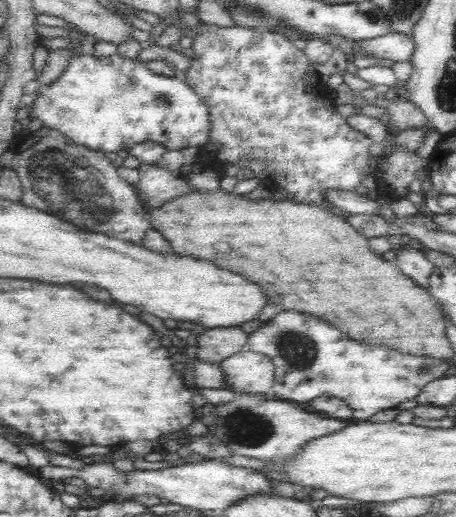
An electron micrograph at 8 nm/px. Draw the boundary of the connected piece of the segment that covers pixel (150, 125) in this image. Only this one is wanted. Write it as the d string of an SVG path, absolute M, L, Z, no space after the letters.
M113 54L111 56L104 56L104 58L97 58L94 55L79 55L69 60L69 65L65 68L65 71L59 78L53 83L43 86L40 90L37 90L37 98L33 102L33 106L29 108L29 119L32 122L32 126L43 126L64 134L71 142L88 148L89 150L106 152L119 152L119 150L130 151L135 145L143 142L152 142L163 145L167 150L181 150L181 148L187 148L188 146L200 147L207 142L209 138L209 119L206 105L202 102L202 98L196 94L186 82L182 82L174 77L159 76L147 69L145 63L137 61L136 59L125 58L125 56L119 56L119 54Z

